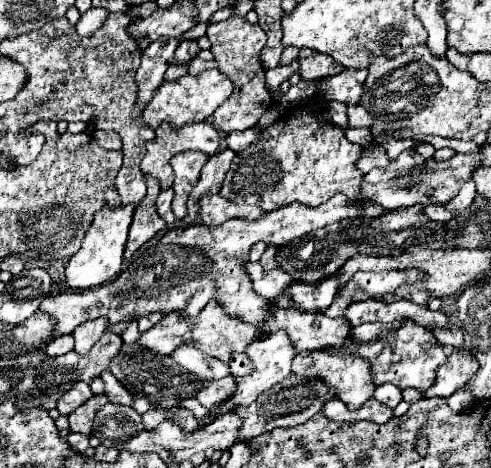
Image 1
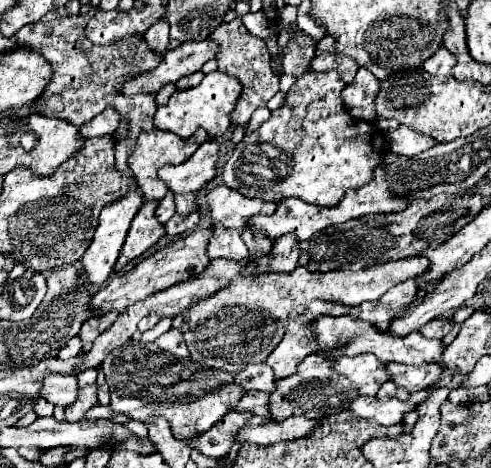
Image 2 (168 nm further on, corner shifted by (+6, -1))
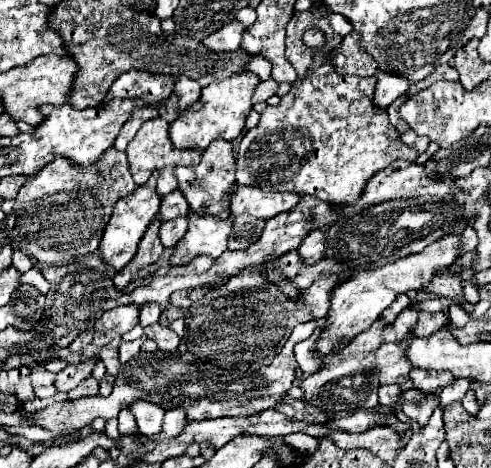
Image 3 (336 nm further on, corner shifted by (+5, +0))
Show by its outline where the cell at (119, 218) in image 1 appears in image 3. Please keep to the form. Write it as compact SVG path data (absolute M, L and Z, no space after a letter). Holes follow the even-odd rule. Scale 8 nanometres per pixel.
M152 174L144 186L138 186L134 190L134 194L122 198L114 206L114 214L112 214L112 218L106 226L106 232L102 236L102 242L100 242L100 252L102 252L104 262L116 270L122 270L134 258L134 254L138 250L138 242L142 240L148 226L158 218L158 212L160 212L160 196L156 194L156 176Z

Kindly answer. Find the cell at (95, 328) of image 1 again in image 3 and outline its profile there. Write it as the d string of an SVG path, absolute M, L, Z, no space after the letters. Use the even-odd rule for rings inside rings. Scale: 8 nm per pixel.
M130 304L130 306L118 306L102 314L100 320L96 320L94 328L94 346L106 346L114 338L120 338L122 334L130 332L138 324L140 316L140 306Z

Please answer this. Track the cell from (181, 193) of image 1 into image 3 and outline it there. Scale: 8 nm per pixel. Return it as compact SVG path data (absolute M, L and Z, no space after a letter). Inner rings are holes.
M216 140L208 146L208 150L202 154L202 160L198 166L194 168L176 168L174 174L180 182L180 192L186 196L190 210L198 212L198 214L212 214L212 216L220 216L220 218L228 218L230 216L230 206L228 206L228 198L234 192L234 186L238 186L236 182L236 158L234 158L234 148L230 142L226 140Z

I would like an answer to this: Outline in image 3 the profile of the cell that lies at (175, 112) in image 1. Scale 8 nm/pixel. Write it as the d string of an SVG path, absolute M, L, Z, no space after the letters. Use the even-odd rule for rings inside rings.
M246 70L240 76L212 82L210 86L206 86L202 90L202 98L186 114L182 114L176 122L170 124L170 138L174 148L190 148L204 152L220 136L224 140L236 140L242 134L246 118L252 110L252 94L258 82L260 78L254 72Z

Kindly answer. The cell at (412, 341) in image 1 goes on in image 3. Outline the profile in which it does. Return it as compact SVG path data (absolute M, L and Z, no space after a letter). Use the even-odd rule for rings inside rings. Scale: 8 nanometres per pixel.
M416 368L416 370L412 370L410 380L414 382L414 386L418 390L432 394L438 388L444 388L444 386L452 384L454 376L450 372L436 372L436 370L420 370L420 368Z

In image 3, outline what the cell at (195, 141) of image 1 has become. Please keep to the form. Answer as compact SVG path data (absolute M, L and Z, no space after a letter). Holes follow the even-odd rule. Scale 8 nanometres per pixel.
M154 118L154 120L144 122L142 128L138 130L138 134L134 136L134 140L128 144L126 156L128 156L130 172L132 172L136 186L142 186L154 170L160 172L160 176L158 176L158 194L160 196L166 196L168 192L178 188L178 180L174 176L176 166L196 166L200 162L198 150L178 150L172 146L170 136L168 136L168 122L164 118Z

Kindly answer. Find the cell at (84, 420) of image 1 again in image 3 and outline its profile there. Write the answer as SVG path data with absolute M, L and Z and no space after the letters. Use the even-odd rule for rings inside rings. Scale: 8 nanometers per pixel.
M86 378L82 380L74 390L68 392L70 400L78 400L78 398L86 398L86 396L96 396L98 394L98 380L96 378Z

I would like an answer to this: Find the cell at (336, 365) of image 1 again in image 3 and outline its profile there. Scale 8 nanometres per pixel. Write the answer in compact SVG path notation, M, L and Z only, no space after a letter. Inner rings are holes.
M410 338L398 344L382 344L376 350L376 374L380 384L404 384L410 380L410 360L406 358L406 346L410 346Z

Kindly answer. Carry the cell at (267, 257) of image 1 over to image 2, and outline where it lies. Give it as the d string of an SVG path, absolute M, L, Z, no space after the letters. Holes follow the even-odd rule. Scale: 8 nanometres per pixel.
M283 235L273 243L273 249L269 253L269 267L275 273L289 273L297 267L299 249L295 235Z

